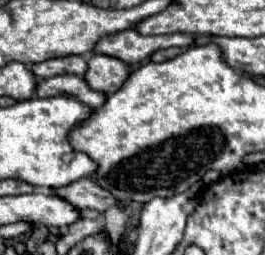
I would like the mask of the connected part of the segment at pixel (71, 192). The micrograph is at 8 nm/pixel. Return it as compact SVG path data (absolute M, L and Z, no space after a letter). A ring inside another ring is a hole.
M82 178L78 182L72 182L70 186L54 190L54 192L58 196L62 196L64 200L68 200L70 204L74 204L76 208L92 208L92 210L104 212L118 204L116 198L108 190L104 190L90 178Z

